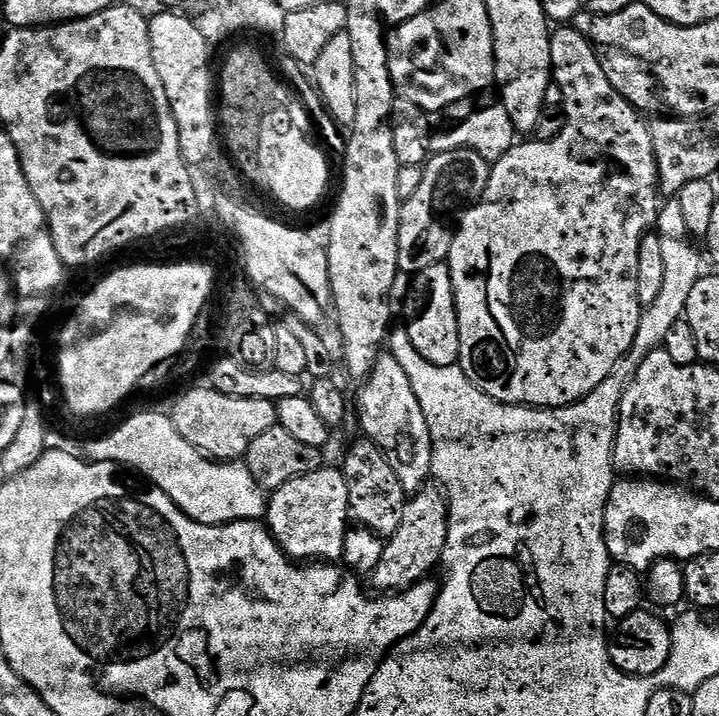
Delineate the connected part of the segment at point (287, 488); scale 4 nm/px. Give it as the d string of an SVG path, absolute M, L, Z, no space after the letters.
M325 466L314 470L310 474L302 474L298 478L294 478L290 482L286 482L280 488L275 489L271 493L268 507L266 509L266 527L272 536L276 539L276 545L278 545L283 551L284 555L291 558L296 562L336 562L343 557L344 554L344 533L348 531L350 527L350 513L348 510L348 495L346 494L346 478L343 471L339 467L331 468L331 466Z

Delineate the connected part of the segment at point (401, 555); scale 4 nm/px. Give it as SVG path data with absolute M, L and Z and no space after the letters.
M424 486L404 501L402 522L398 530L387 537L382 550L382 562L372 571L370 583L381 593L396 594L419 584L429 575L428 571L441 563L444 547L448 545L448 502L439 487Z

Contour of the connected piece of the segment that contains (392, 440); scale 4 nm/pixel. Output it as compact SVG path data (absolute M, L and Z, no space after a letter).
M391 354L376 357L376 367L368 373L364 384L356 392L356 416L365 437L373 440L386 454L398 482L402 482L405 493L412 494L429 479L432 471L432 435L422 414L422 406L406 378L406 370L398 366Z

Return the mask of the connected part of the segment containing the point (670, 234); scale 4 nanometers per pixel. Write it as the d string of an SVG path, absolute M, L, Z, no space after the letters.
M668 202L659 209L658 229L664 237L660 240L660 256L664 259L664 281L660 284L660 293L656 296L656 301L652 305L645 307L640 314L640 325L634 334L631 351L633 353L647 354L659 349L666 338L666 330L674 326L674 322L682 319L686 310L686 298L690 298L690 289L694 287L694 282L698 282L702 275L700 269L700 256L696 253L696 248L690 241L684 240L684 236L689 235L689 230L684 224L684 219L680 213L679 203Z

